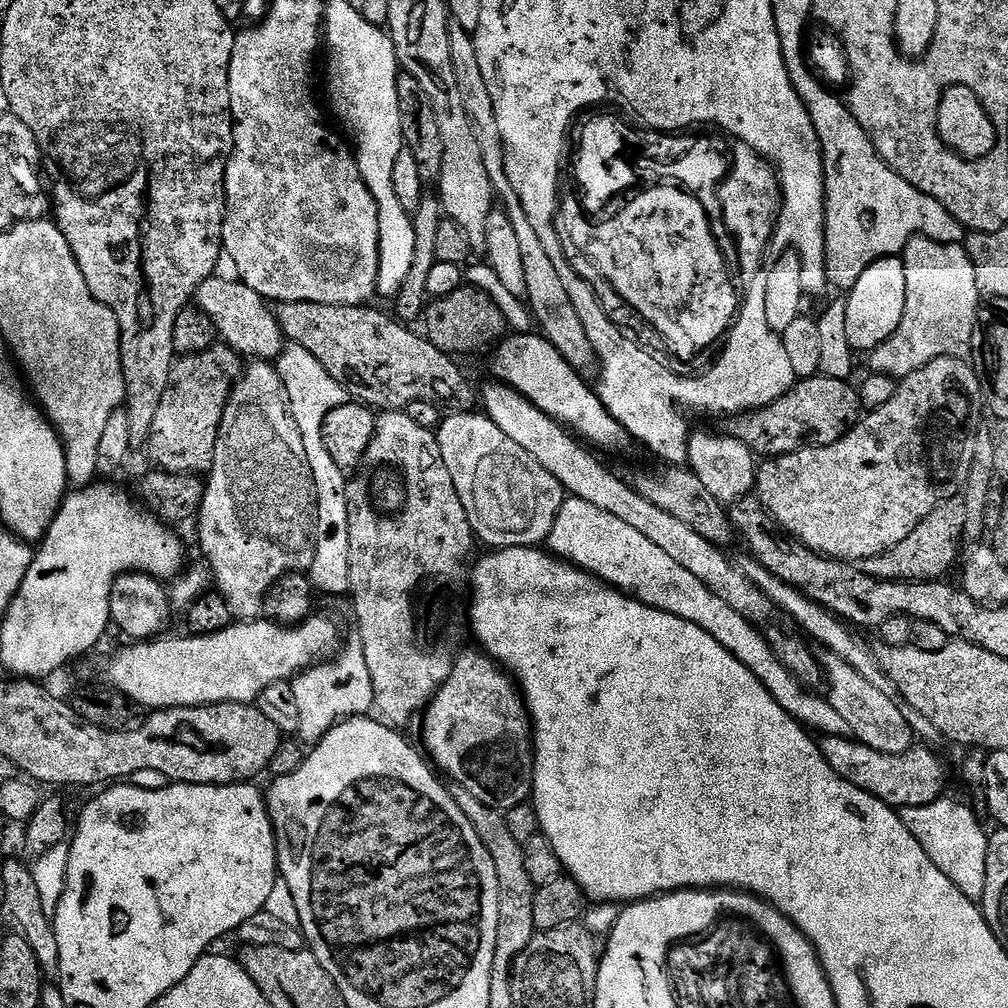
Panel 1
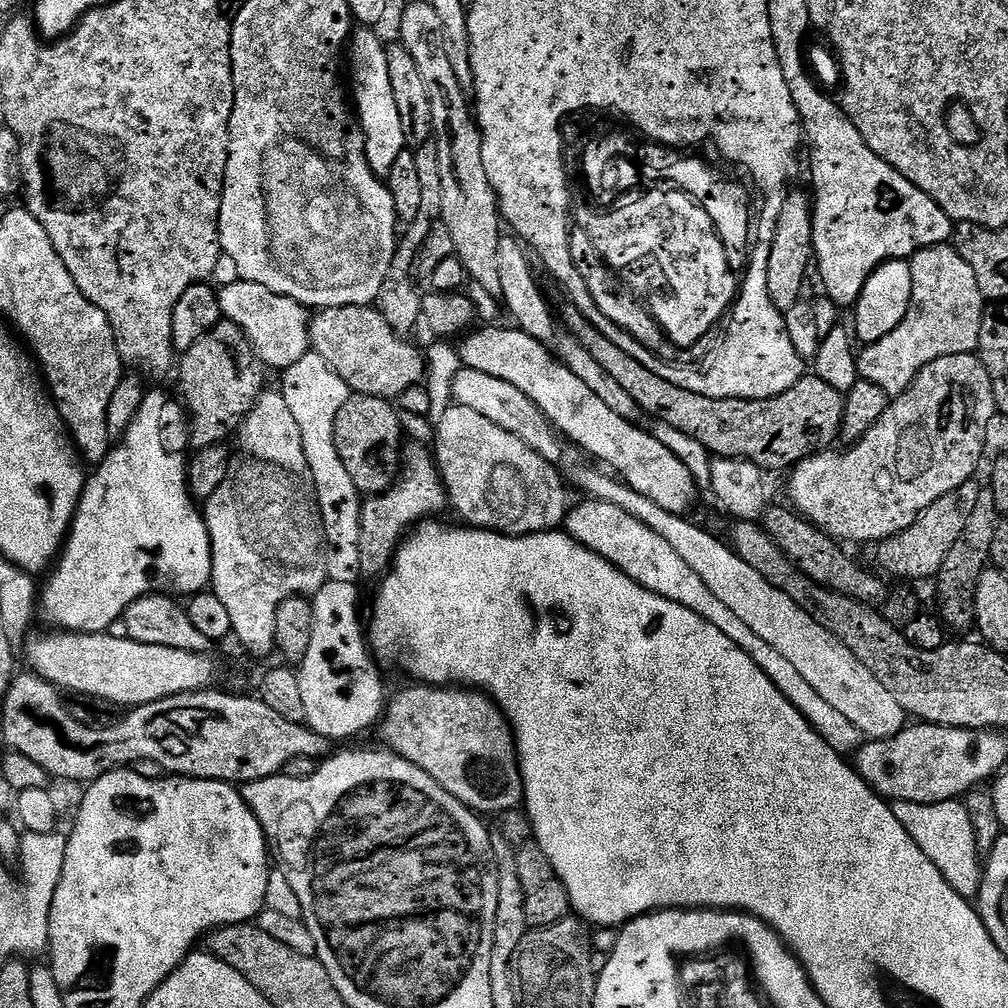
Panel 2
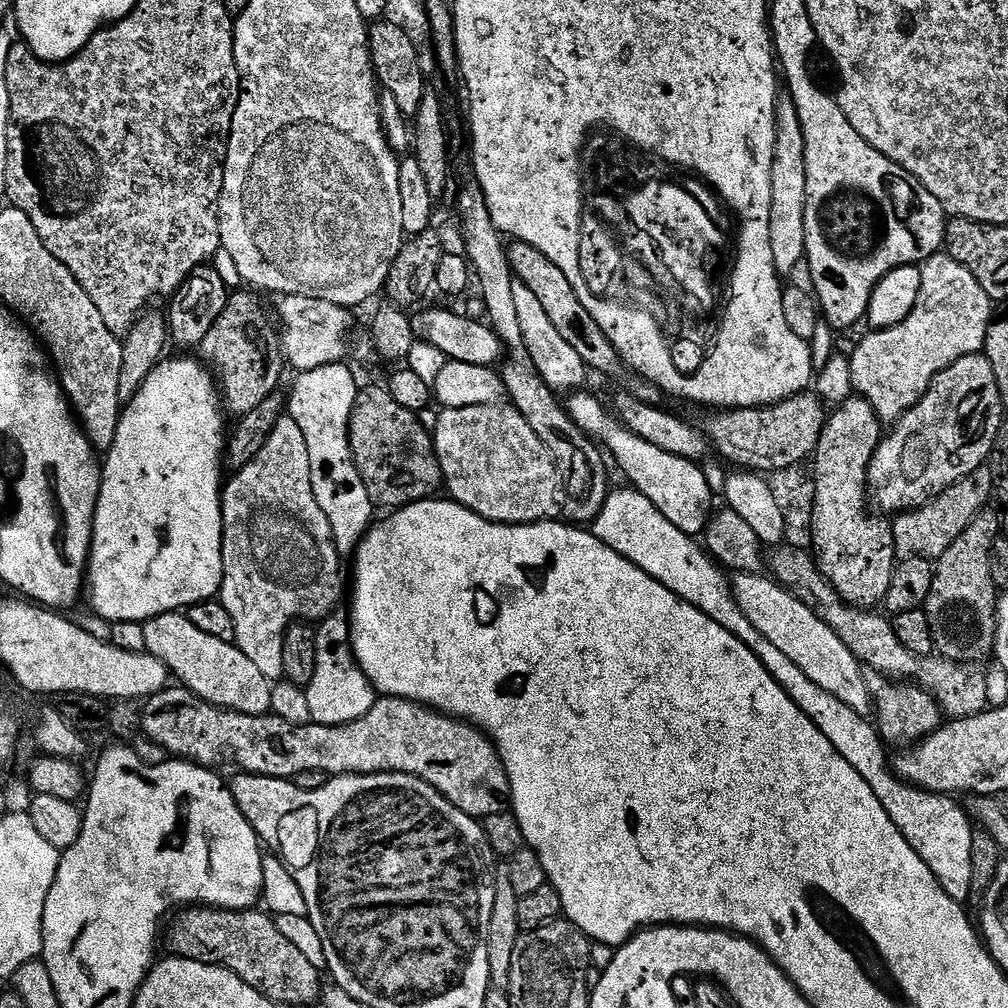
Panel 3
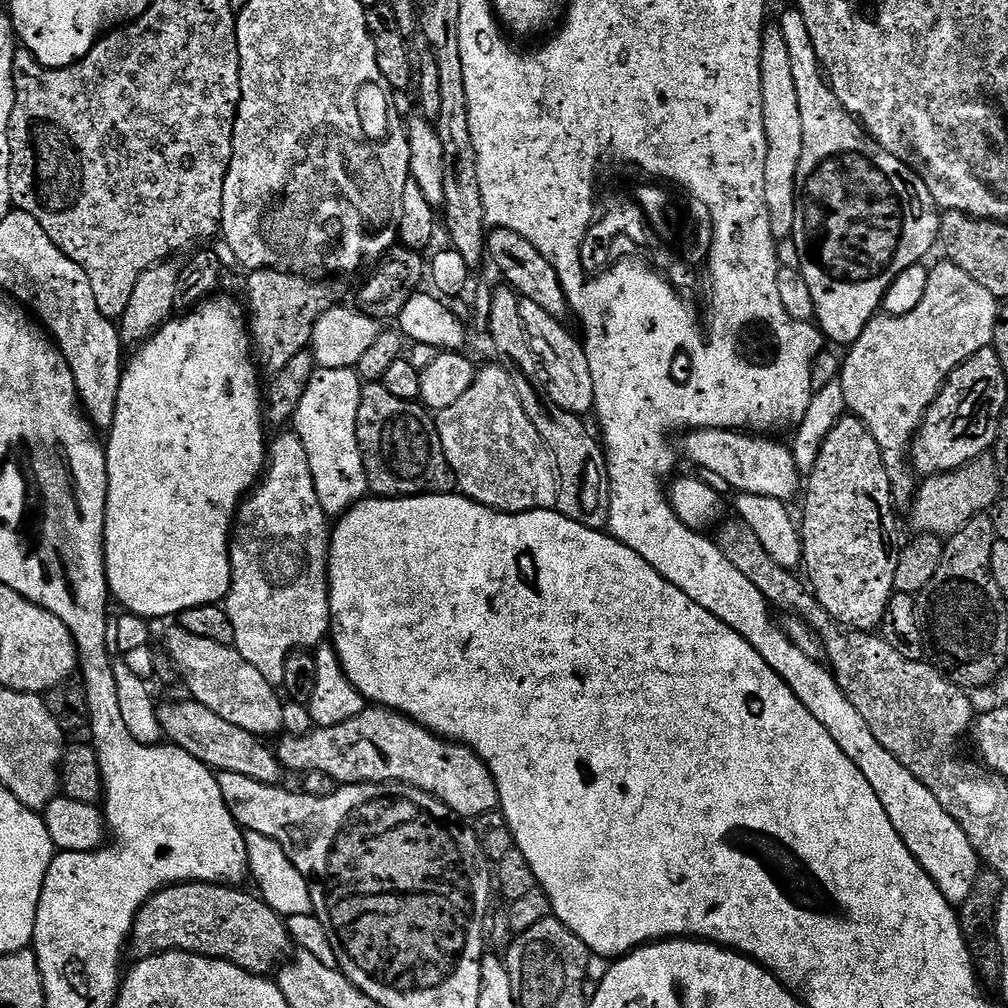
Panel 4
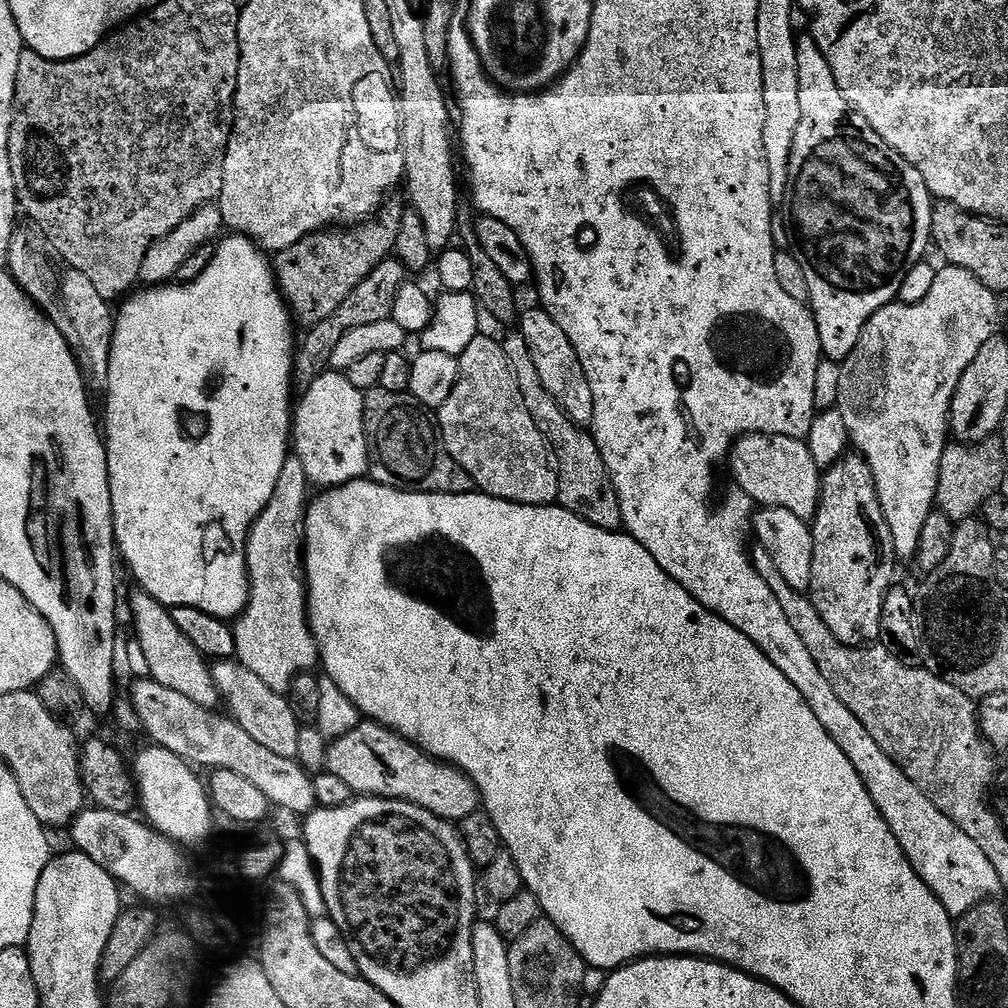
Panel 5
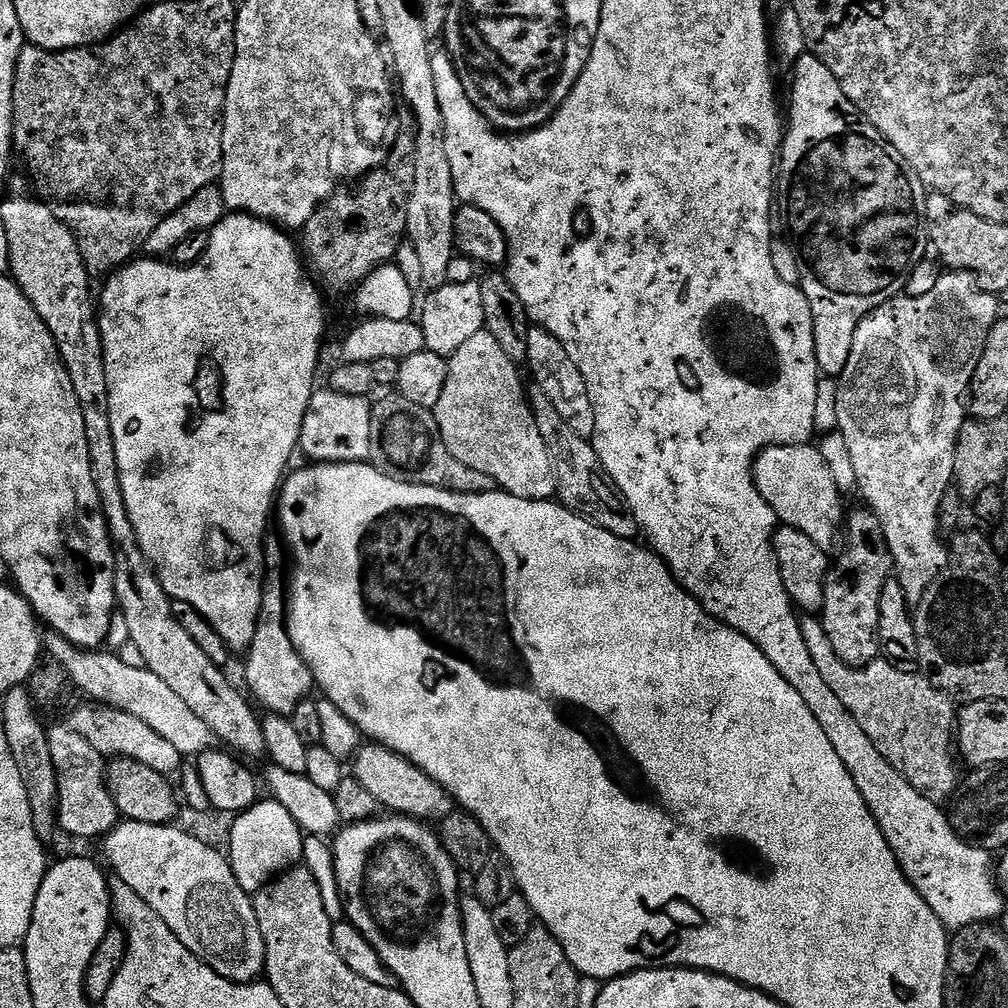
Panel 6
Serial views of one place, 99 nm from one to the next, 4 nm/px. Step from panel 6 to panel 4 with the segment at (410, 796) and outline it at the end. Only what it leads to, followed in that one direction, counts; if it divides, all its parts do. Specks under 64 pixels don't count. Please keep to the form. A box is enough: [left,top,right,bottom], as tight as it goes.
[274,706,500,818]

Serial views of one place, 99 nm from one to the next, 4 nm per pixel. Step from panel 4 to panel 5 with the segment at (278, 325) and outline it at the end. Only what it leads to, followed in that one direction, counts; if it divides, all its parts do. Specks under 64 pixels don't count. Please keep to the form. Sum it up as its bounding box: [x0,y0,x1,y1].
[274,199,406,326]

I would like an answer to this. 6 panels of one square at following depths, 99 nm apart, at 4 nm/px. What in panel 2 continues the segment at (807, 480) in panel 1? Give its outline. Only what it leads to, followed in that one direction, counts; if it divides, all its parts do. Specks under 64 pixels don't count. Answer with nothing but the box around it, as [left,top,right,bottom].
[788,352,997,545]

